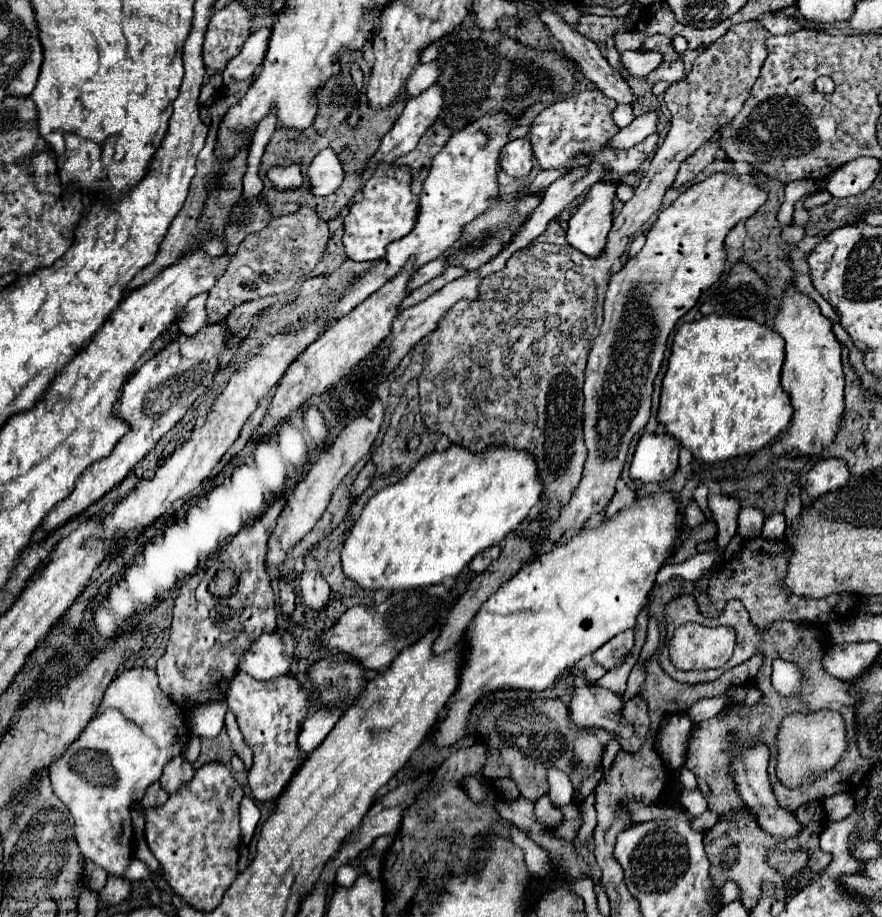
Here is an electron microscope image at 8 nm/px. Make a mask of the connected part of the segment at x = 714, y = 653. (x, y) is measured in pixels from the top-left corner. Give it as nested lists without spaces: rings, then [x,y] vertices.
[[[684,624],[676,628],[674,636],[670,638],[670,660],[680,670],[702,670],[702,668],[722,668],[734,652],[736,632],[730,626],[716,626],[706,628],[700,624]]]

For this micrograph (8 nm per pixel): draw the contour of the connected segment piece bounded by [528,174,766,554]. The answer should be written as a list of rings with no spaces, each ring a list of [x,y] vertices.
[[[712,174],[708,180],[704,180],[704,182],[700,182],[700,184],[694,184],[692,188],[688,188],[684,194],[680,194],[680,196],[672,202],[670,208],[666,208],[664,212],[658,214],[658,220],[656,220],[656,224],[652,226],[652,230],[648,232],[646,244],[644,244],[644,248],[638,252],[638,256],[632,258],[632,260],[628,260],[626,266],[610,278],[610,286],[608,286],[606,300],[604,300],[604,324],[602,324],[602,332],[598,334],[598,338],[594,340],[594,346],[590,348],[588,364],[586,364],[586,372],[584,372],[584,376],[586,376],[586,378],[584,378],[584,444],[586,444],[586,448],[588,448],[588,458],[586,458],[586,464],[584,464],[584,474],[582,474],[582,480],[580,480],[580,486],[578,486],[576,494],[572,494],[568,506],[564,506],[564,510],[560,510],[560,518],[558,518],[558,520],[552,520],[548,526],[540,526],[540,514],[532,518],[532,526],[528,526],[528,538],[536,538],[536,532],[542,534],[542,536],[540,536],[540,542],[534,544],[534,546],[536,546],[536,554],[540,554],[542,542],[544,542],[544,540],[550,540],[552,544],[560,542],[560,538],[564,536],[566,530],[570,530],[570,528],[580,528],[592,514],[598,514],[598,512],[602,512],[602,510],[608,506],[610,498],[614,496],[616,480],[618,480],[618,476],[620,476],[620,472],[622,472],[622,468],[624,468],[624,462],[626,462],[626,456],[628,456],[630,442],[632,442],[632,438],[646,426],[646,422],[648,422],[648,418],[650,418],[650,404],[652,404],[652,386],[654,386],[654,378],[656,378],[656,374],[658,374],[658,370],[660,370],[660,364],[662,364],[662,360],[664,360],[666,342],[668,342],[668,336],[670,336],[674,324],[676,324],[676,322],[678,322],[678,320],[680,320],[680,318],[682,318],[682,316],[698,302],[700,294],[706,292],[706,290],[708,290],[714,282],[718,282],[718,278],[722,276],[722,272],[724,272],[724,262],[726,262],[726,250],[724,250],[724,238],[726,238],[726,234],[728,234],[738,222],[748,220],[748,218],[750,218],[764,202],[766,202],[766,192],[760,190],[752,178],[748,178],[748,176],[736,176],[736,174]]]

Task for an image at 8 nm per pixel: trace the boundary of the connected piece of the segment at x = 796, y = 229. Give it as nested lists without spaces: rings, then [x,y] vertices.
[[[788,224],[782,230],[782,234],[784,234],[786,240],[790,240],[790,244],[798,244],[804,238],[804,228],[802,226],[796,226],[796,224]]]

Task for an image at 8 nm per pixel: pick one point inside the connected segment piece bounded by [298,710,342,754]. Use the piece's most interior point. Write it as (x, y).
(316, 728)

